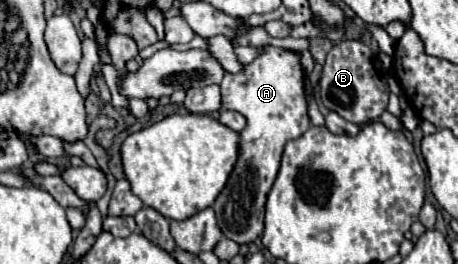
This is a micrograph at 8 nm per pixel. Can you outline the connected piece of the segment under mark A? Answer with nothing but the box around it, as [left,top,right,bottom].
[212,46,310,246]

